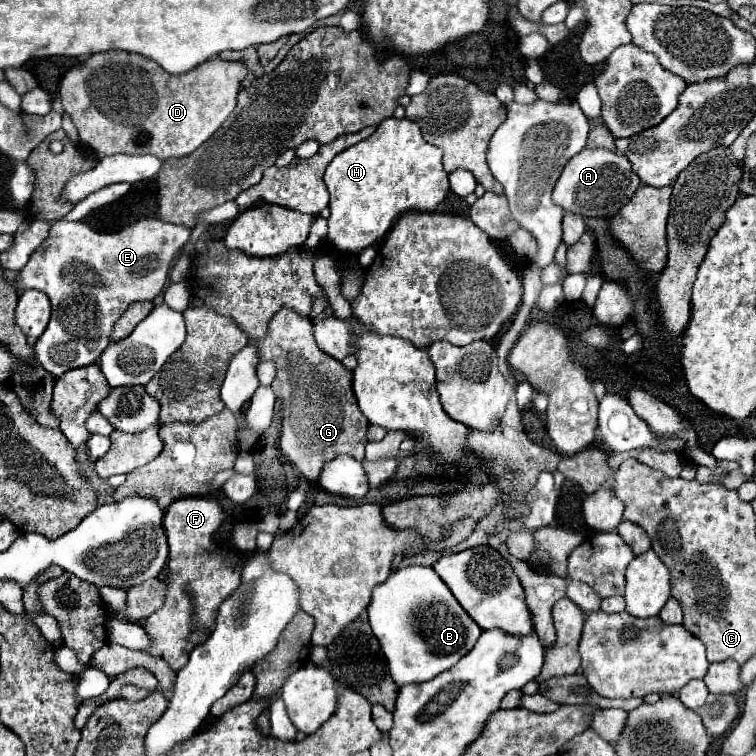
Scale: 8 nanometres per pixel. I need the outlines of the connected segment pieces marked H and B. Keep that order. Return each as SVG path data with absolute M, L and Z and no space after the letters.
M386 118L378 124L376 132L366 140L340 152L326 168L324 182L330 192L330 218L328 218L328 240L344 252L358 254L364 248L386 238L394 222L404 212L434 212L436 206L446 198L450 184L448 174L442 168L442 150L424 140L420 126L408 118Z
M408 566L392 572L386 582L374 588L368 620L398 688L428 682L452 668L474 648L482 634L432 566Z

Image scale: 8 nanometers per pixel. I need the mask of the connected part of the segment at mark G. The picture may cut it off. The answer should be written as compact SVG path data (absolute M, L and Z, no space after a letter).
M282 308L272 318L268 336L252 344L258 348L260 360L274 360L278 364L272 390L284 406L280 448L302 472L302 476L310 482L318 482L322 464L340 454L354 456L358 462L362 462L370 422L362 416L352 392L352 372L346 370L342 362L318 348L312 336L312 322L290 308Z

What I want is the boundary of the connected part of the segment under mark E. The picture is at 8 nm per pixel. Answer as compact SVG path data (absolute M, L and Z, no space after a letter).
M140 220L136 224L126 226L120 232L104 234L92 230L84 222L54 222L48 238L40 244L40 248L32 254L30 262L18 272L16 282L22 288L36 288L50 298L52 318L46 332L38 338L34 346L34 354L38 362L52 374L60 376L68 370L82 368L94 364L100 354L106 350L110 342L112 326L120 320L124 310L138 300L154 300L162 288L166 286L166 276L172 260L182 252L184 244L190 238L190 228L168 224L162 220Z

